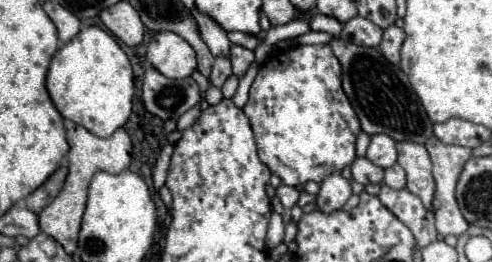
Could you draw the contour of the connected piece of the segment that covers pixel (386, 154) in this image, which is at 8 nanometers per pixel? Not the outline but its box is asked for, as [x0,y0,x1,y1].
[367,135,397,169]

